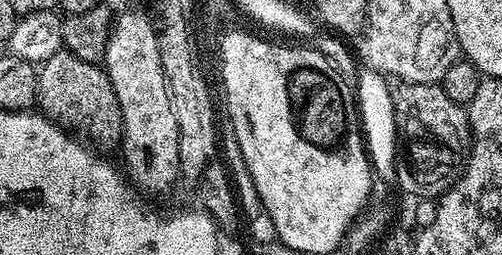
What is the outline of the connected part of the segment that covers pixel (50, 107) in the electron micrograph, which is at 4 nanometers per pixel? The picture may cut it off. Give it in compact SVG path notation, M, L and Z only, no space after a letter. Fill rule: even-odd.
M60 49L57 54L50 56L50 60L39 63L36 102L44 117L64 128L77 126L78 129L85 130L97 147L121 145L124 136L122 112L118 96L114 96L114 88L103 65L78 60L78 56L74 56L69 50Z

